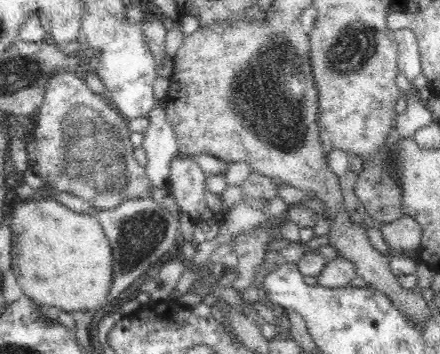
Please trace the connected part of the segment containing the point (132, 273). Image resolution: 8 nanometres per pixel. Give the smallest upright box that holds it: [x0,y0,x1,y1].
[49,187,180,302]

